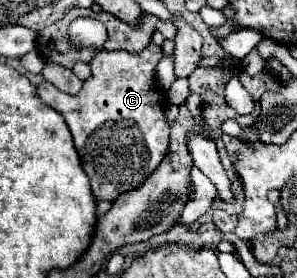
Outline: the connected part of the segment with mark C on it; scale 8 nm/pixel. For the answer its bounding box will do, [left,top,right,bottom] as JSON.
[37,43,169,201]

